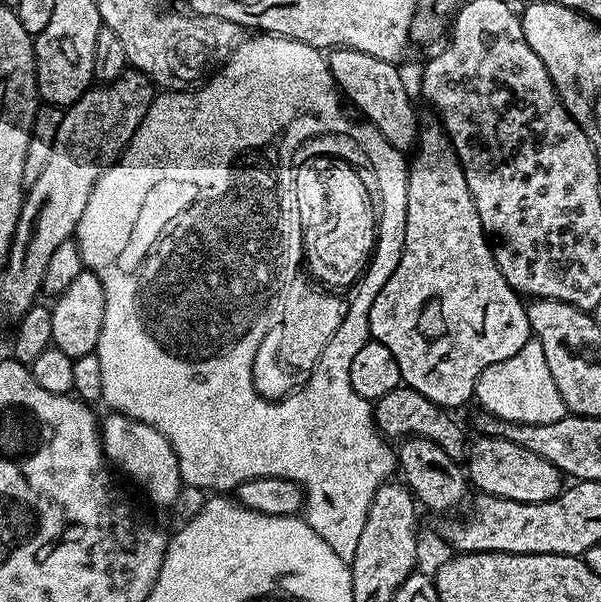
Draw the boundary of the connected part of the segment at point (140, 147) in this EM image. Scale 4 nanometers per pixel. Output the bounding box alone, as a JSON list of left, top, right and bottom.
[76,36,396,562]

